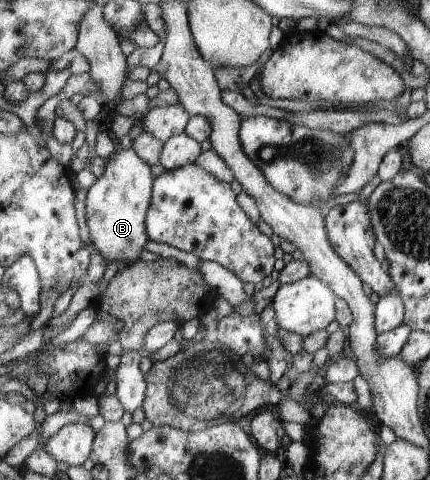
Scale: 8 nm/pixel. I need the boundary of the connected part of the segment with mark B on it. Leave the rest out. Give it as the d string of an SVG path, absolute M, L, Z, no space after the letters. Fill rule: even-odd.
M134 148L118 149L108 161L105 174L87 190L86 224L93 247L108 262L120 262L124 267L140 258L150 237L147 231L147 212L155 179L150 164L140 158Z

